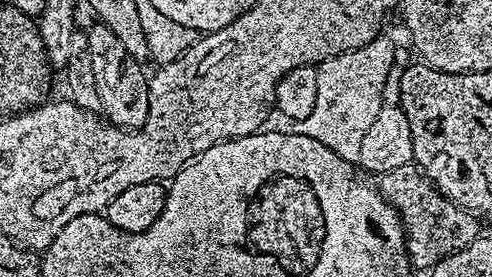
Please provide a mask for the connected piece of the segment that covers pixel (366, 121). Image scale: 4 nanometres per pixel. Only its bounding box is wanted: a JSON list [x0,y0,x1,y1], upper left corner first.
[294,36,396,163]

